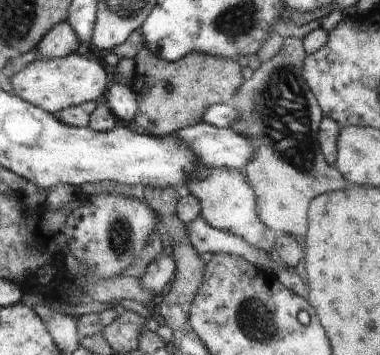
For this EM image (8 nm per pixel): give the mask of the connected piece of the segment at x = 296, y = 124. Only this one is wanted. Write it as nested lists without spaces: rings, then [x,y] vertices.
[[[293,37],[282,38],[282,45],[274,57],[261,63],[249,80],[245,80],[235,98],[235,106],[239,108],[239,118],[231,124],[231,128],[245,136],[253,146],[253,158],[243,168],[248,176],[249,186],[256,193],[257,216],[276,234],[279,232],[302,239],[307,232],[307,212],[309,205],[316,197],[328,192],[343,190],[348,186],[344,175],[336,166],[329,166],[320,146],[320,122],[324,120],[323,111],[317,102],[316,95],[309,90],[304,78],[304,60],[307,56],[303,39]]]

